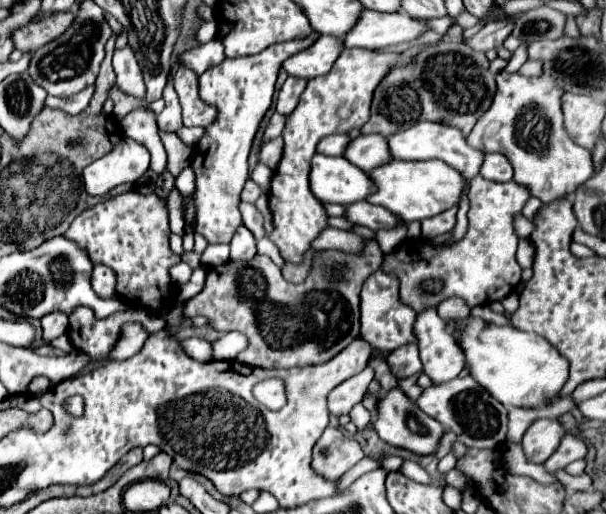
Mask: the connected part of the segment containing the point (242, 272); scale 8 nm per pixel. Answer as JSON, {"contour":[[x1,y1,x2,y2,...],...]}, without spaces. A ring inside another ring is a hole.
{"contour":[[365,240,364,251,360,255,345,254,336,250,315,251,313,264,304,283,298,289,292,289,294,283,288,283,280,269,266,255,254,255,250,261,228,261,224,265,212,267,206,275,204,289,186,301,184,315,194,317,202,315,208,319,208,325,216,331,240,331,248,337,248,349,238,357,240,363,266,369,290,369,310,363,326,363,348,347,354,339,360,337,360,305,358,291,367,277,378,270,383,261,383,253,376,240],[343,266,341,280,332,283,328,280,332,267]]}

